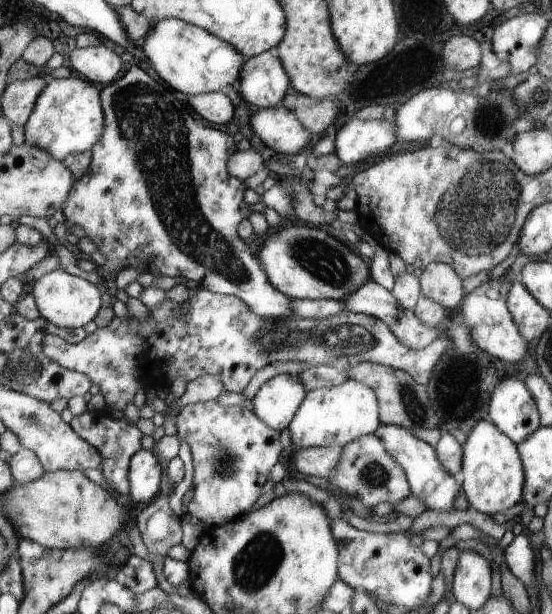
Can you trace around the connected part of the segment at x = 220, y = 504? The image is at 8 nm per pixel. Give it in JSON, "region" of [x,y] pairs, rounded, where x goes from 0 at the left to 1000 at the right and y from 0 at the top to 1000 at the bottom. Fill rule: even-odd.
{"region":[[[388,651],[335,661],[321,678],[321,707],[342,723],[351,761],[351,808],[337,827],[348,844],[371,853],[373,862],[415,853],[460,824],[482,779],[489,779],[489,762],[504,756],[511,736],[504,702],[471,684],[446,660],[408,663]]]}

